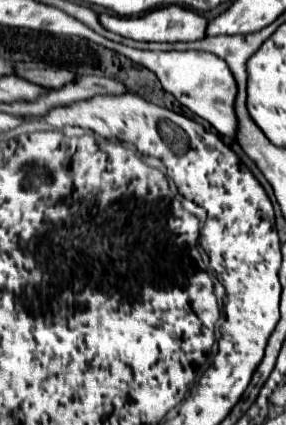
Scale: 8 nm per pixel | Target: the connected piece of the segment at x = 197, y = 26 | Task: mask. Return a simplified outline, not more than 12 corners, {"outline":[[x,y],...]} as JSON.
{"outline":[[167,5],[141,17],[99,15],[135,41],[197,41],[207,19]]}

